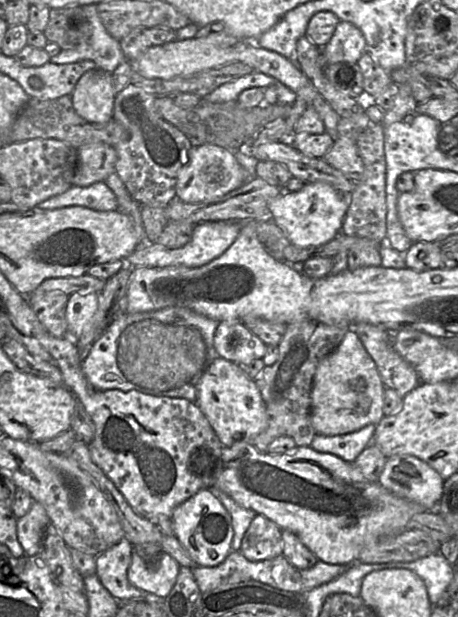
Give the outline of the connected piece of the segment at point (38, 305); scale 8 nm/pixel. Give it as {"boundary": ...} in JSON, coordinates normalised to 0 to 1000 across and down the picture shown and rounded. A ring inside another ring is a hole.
{"boundary":[[[114,472],[68,491],[68,499],[85,522],[122,548],[140,548],[148,543],[144,520],[148,486],[151,480],[135,472]]]}

